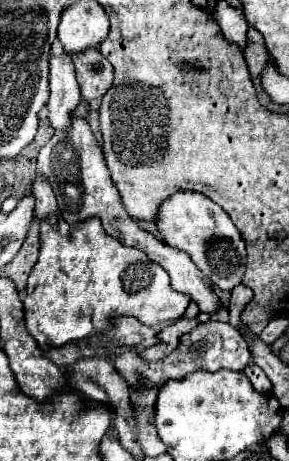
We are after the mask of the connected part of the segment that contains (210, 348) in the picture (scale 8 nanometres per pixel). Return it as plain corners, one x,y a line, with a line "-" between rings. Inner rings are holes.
210,320
210,322
198,324
192,332
184,334
178,350
168,354
162,362
142,362
142,358
138,358
134,350
130,350
130,354
120,354
118,358
114,358
112,364
126,378
126,382
140,382
140,376
142,376
142,382
146,386
158,388
162,382
170,378
182,378
194,370
206,370
206,372
216,372
222,368
244,370
248,362
250,362
250,350
248,350
246,338
234,326

